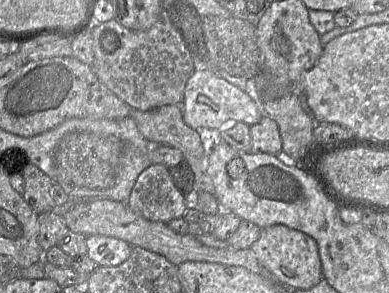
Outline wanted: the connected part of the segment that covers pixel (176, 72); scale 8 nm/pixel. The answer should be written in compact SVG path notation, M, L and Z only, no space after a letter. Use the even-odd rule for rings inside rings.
M112 19L91 28L94 62L91 65L99 81L118 98L141 111L165 105L182 104L188 79L195 71L194 58L183 37L168 19L159 19L151 28L132 31Z

